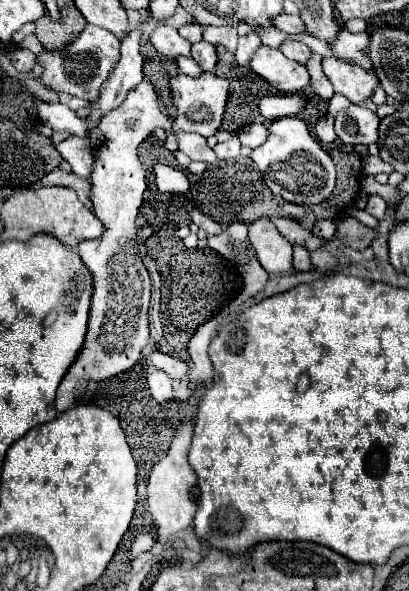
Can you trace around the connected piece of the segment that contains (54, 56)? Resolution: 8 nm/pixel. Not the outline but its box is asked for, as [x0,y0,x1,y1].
[37,25,119,101]

